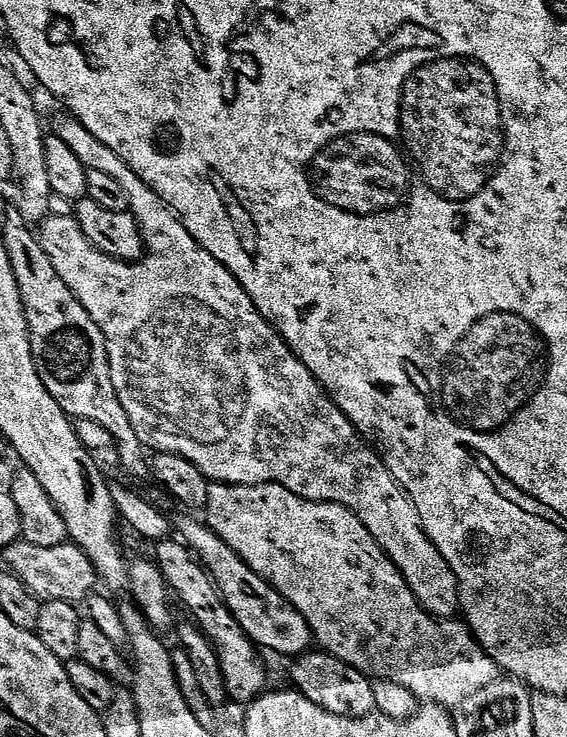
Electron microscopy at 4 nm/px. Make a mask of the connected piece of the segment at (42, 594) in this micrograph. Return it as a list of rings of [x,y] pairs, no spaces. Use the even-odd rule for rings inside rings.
[[[23,538],[3,549],[2,556],[7,567],[15,574],[41,601],[71,600],[80,602],[88,598],[97,589],[98,575],[86,553],[71,542],[58,546],[34,546]]]

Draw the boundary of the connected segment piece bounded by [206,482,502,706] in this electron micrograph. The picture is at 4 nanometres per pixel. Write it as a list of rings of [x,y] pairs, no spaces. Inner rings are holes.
[[[216,482],[208,490],[207,512],[206,523],[208,527],[218,533],[262,579],[275,586],[304,615],[312,630],[315,643],[342,662],[354,666],[365,676],[378,680],[389,680],[398,686],[406,686],[406,690],[410,690],[416,695],[417,701],[431,702],[441,706],[453,706],[452,704],[460,704],[463,700],[464,703],[471,701],[473,696],[477,696],[479,692],[482,692],[486,686],[493,684],[501,675],[500,665],[496,663],[493,657],[488,655],[480,641],[473,636],[472,629],[468,627],[467,623],[460,621],[459,624],[459,619],[456,618],[439,620],[420,607],[420,601],[417,600],[410,585],[405,582],[404,575],[397,570],[396,565],[392,563],[392,559],[382,551],[380,543],[373,538],[368,527],[356,517],[355,512],[350,511],[346,506],[319,504],[317,500],[304,500],[295,492],[283,488],[280,484],[221,484]]]

